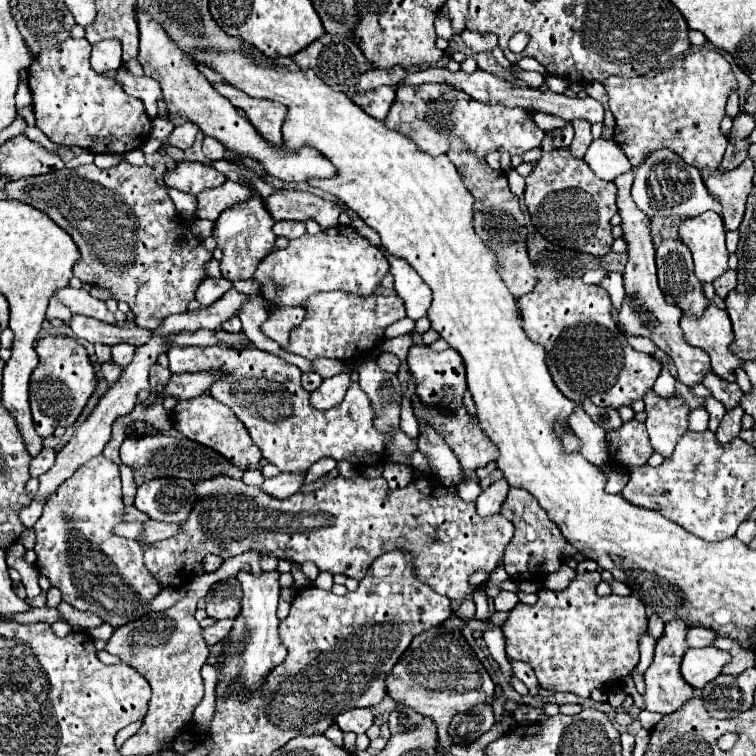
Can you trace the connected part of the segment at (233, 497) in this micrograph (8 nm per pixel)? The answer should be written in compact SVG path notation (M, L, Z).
M227 475L199 481L195 491L199 495L199 501L195 503L191 515L181 523L179 535L153 543L145 551L145 565L163 587L181 587L175 585L175 579L191 577L193 565L201 561L207 553L215 553L223 559L229 559L249 549L257 549L261 555L273 555L277 559L289 559L295 563L311 561L319 567L319 571L327 571L331 575L343 573L347 577L361 581L363 575L369 571L371 563L379 555L393 549L407 549L413 553L417 575L429 587L433 587L433 591L449 599L463 601L477 589L469 585L469 577L477 571L493 573L501 565L505 547L513 537L513 523L505 519L501 513L483 519L477 515L473 501L463 501L457 493L451 493L449 487L445 487L439 479L425 475L415 477L407 487L395 491L389 491L387 481L383 477L335 477L315 493L295 493L283 501L265 495L259 487L249 487L243 481L237 481Z

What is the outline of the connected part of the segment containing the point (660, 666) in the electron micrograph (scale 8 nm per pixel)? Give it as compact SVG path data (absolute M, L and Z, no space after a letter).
M671 621L671 623L665 625L663 637L657 641L653 663L645 671L647 689L645 689L643 699L645 699L645 709L647 711L657 711L661 715L667 715L667 713L673 713L675 709L679 709L687 699L693 697L693 687L687 685L683 681L683 677L679 675L681 657L689 649L687 643L685 643L685 631L687 631L687 625L683 625L681 621Z

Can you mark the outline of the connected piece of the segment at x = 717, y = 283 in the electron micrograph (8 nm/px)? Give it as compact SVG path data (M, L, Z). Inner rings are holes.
M727 269L719 279L713 281L713 287L715 287L715 291L717 291L717 295L719 295L721 299L725 299L725 295L727 295L735 285L737 285L737 279L735 279L735 271L733 271L733 269Z

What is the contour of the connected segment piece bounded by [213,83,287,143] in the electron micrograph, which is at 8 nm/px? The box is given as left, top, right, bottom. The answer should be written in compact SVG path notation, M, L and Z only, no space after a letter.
M215 83L213 85L217 93L227 97L237 109L243 109L247 119L255 123L255 129L265 137L271 139L271 143L283 141L281 137L281 125L287 115L287 107L277 103L277 101L267 101L267 99L255 99L243 93L241 89L235 89L233 85L227 83Z

